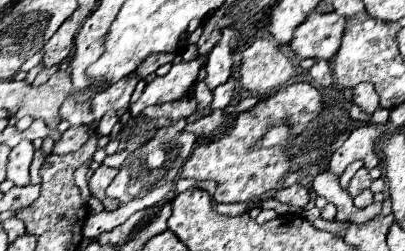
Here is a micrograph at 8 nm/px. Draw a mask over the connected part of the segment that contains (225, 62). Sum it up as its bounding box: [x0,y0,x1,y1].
[205,29,235,91]

